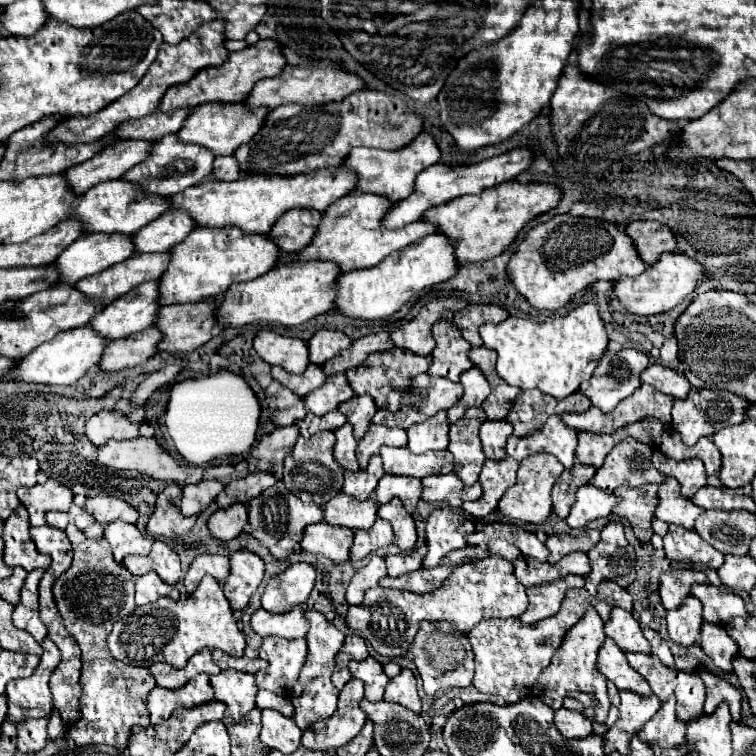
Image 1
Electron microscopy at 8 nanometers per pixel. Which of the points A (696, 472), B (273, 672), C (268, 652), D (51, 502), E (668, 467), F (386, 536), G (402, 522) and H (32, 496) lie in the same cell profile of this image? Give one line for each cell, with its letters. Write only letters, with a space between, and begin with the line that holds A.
A E
B C
D H
F
G

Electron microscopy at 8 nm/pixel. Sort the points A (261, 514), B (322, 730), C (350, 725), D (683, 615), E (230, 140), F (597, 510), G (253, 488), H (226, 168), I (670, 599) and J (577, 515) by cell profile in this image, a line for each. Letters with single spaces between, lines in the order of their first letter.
A
B C
D
E
F J
G
H
I

